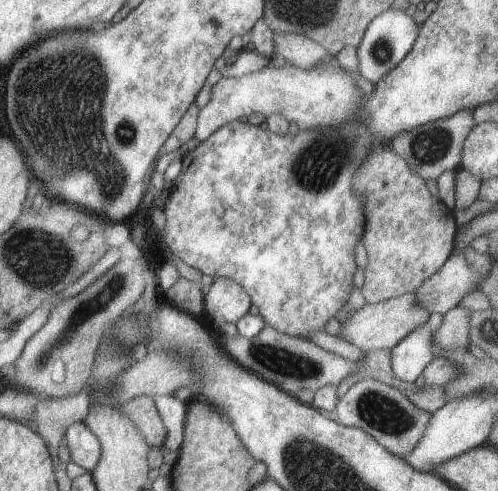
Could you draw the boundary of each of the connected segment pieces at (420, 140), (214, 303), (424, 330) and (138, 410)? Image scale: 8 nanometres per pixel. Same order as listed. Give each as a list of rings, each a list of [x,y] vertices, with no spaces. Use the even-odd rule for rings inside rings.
[[[461,110],[454,116],[417,126],[408,132],[400,132],[391,140],[390,146],[408,163],[413,173],[425,181],[437,180],[443,172],[455,171],[461,166],[464,140],[468,132],[476,126],[472,112],[473,110]]]
[[[216,277],[205,297],[205,312],[214,319],[237,323],[248,313],[252,300],[235,280]]]
[[[428,322],[414,328],[394,348],[391,364],[394,376],[402,382],[414,383],[435,358],[432,350],[433,331]]]
[[[148,395],[137,396],[121,407],[123,412],[127,413],[139,426],[142,436],[150,447],[163,448],[167,431],[153,397]]]

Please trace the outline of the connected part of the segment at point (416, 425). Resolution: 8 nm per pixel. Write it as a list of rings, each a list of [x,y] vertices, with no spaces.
[[[364,378],[351,386],[348,392],[339,398],[332,417],[344,426],[361,428],[388,452],[404,459],[404,456],[408,456],[416,448],[416,444],[422,440],[432,413],[412,404],[410,399],[397,388],[388,386],[382,381]]]

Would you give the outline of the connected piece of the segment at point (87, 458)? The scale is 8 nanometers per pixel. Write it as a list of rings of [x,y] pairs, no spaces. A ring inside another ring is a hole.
[[[84,421],[69,427],[68,442],[74,461],[87,471],[94,472],[100,460],[102,446]]]

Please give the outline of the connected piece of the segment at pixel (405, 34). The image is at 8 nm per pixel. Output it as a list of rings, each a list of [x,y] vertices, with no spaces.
[[[390,7],[386,12],[381,12],[368,25],[366,32],[357,46],[359,72],[368,82],[375,85],[380,82],[388,72],[412,50],[420,25],[416,24],[413,16],[408,16],[405,11],[394,10]]]

